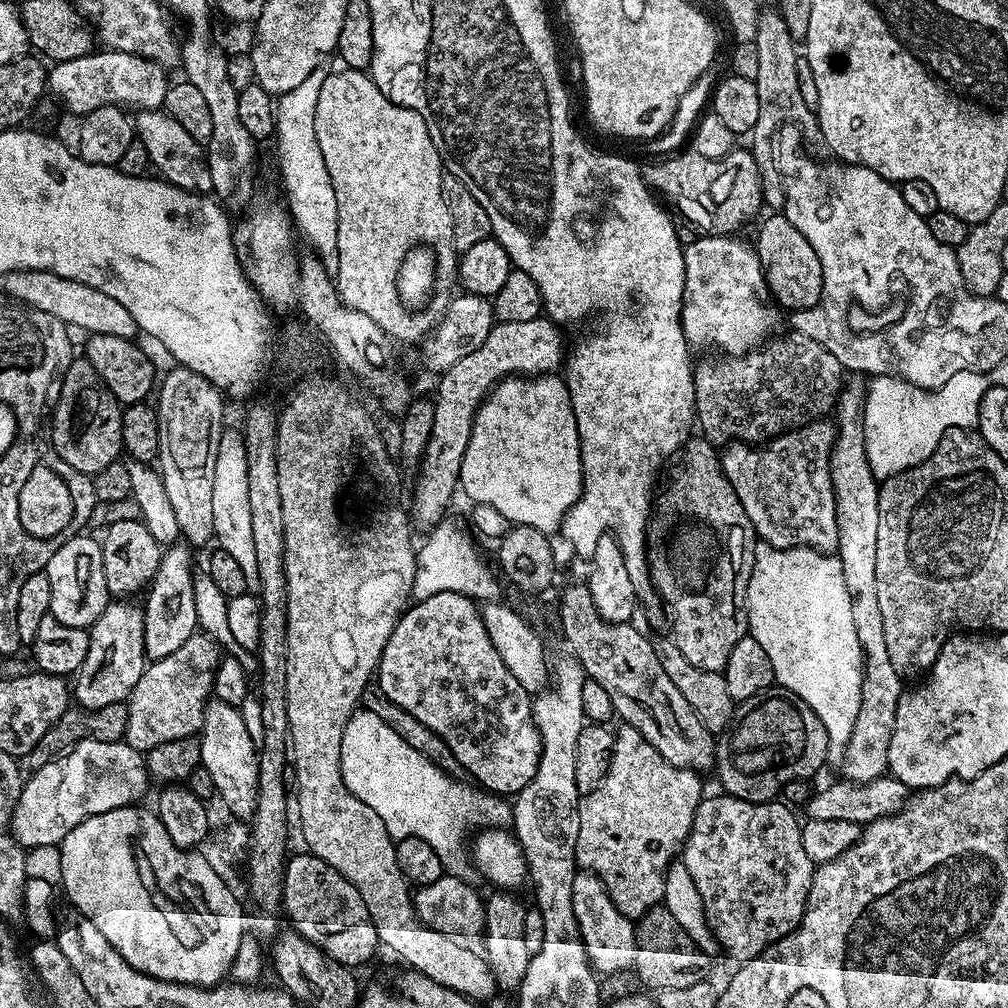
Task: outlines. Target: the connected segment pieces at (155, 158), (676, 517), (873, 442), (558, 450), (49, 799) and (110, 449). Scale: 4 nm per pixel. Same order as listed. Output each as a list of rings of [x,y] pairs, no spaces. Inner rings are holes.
[[[163,110],[155,111],[137,111],[134,116],[134,128],[138,133],[139,143],[146,146],[148,151],[148,162],[153,169],[158,171],[159,179],[166,180],[168,183],[178,186],[187,192],[199,192],[201,195],[209,195],[213,191],[212,178],[210,170],[207,166],[207,158],[205,149],[194,138],[190,138],[190,134],[178,122],[174,122],[174,118],[170,118],[167,112]]]
[[[703,434],[693,435],[684,443],[676,462],[677,464],[672,468],[672,473],[668,476],[668,485],[664,489],[662,487],[659,489],[654,500],[654,511],[651,513],[651,521],[647,529],[649,570],[652,573],[652,581],[656,585],[661,601],[670,613],[670,622],[672,618],[672,636],[676,639],[677,648],[675,651],[682,658],[686,658],[686,662],[690,662],[690,666],[698,666],[698,670],[723,673],[726,662],[730,658],[730,650],[734,650],[734,646],[738,646],[741,638],[749,635],[750,632],[748,627],[748,583],[752,573],[758,537],[750,518],[746,518],[746,510],[742,510],[742,502],[738,502],[738,494],[734,494],[734,486],[730,486],[730,482],[722,470],[717,445],[710,443]]]
[[[961,370],[935,390],[911,384],[908,387],[908,420],[904,420],[904,416],[864,416],[866,458],[872,475],[887,478],[918,466],[934,454],[946,430],[975,429],[980,422],[980,399],[989,387],[987,375]],[[912,416],[916,416],[916,420],[912,420]]]
[[[517,374],[509,376],[500,381],[487,396],[484,397],[484,403],[476,411],[476,417],[472,423],[472,433],[470,434],[470,446],[466,446],[466,458],[462,458],[462,470],[460,471],[460,488],[466,495],[472,499],[473,505],[485,504],[492,506],[498,513],[504,514],[511,523],[516,526],[526,528],[535,528],[537,532],[552,534],[561,527],[561,520],[575,503],[578,502],[580,492],[583,490],[582,476],[582,458],[579,452],[578,426],[574,418],[574,410],[570,402],[570,390],[565,377],[560,374],[536,374],[531,378],[525,378]]]
[[[95,738],[83,740],[74,745],[72,749],[59,756],[56,760],[46,762],[46,766],[35,769],[24,781],[24,789],[20,791],[20,797],[16,803],[16,809],[12,812],[10,831],[14,839],[25,850],[51,849],[60,845],[86,818],[94,814],[106,814],[106,810],[118,810],[135,805],[144,796],[150,784],[148,768],[145,757],[136,748],[132,748],[126,742],[115,740],[114,742],[98,742]]]
[[[87,358],[73,359],[62,372],[61,394],[50,421],[55,455],[82,474],[94,477],[98,470],[117,463],[124,452],[122,442],[122,405],[98,378],[98,370]]]

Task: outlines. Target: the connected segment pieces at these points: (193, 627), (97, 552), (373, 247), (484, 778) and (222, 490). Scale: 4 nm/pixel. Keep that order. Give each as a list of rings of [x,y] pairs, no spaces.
[[[172,548],[169,552],[167,549],[161,555],[160,569],[156,572],[156,576],[146,592],[148,601],[143,601],[142,604],[144,610],[144,655],[149,661],[161,660],[174,654],[174,650],[183,646],[198,628],[194,610],[194,582],[192,581],[194,565],[192,566],[192,560],[188,557],[189,549],[184,548]]]
[[[89,534],[76,535],[62,544],[61,548],[49,560],[47,566],[50,578],[50,614],[62,622],[62,626],[74,626],[85,630],[92,624],[110,602],[110,593],[106,586],[106,574],[101,541]]]
[[[344,68],[339,71],[340,72],[329,71],[327,75],[325,75],[324,81],[322,82],[322,90],[318,90],[318,106],[314,110],[314,134],[318,134],[318,150],[322,150],[322,158],[326,162],[326,171],[330,174],[330,182],[334,186],[334,198],[338,202],[338,242],[334,246],[334,257],[336,256],[336,268],[334,267],[336,291],[344,303],[354,311],[361,311],[363,314],[368,314],[373,317],[379,314],[378,312],[384,311],[388,311],[388,314],[394,314],[398,310],[398,301],[396,300],[396,288],[392,288],[392,280],[396,280],[396,264],[400,264],[400,256],[404,256],[404,248],[408,248],[408,244],[412,244],[412,240],[436,240],[436,248],[444,248],[444,272],[450,272],[448,268],[452,269],[454,272],[457,271],[458,253],[456,249],[448,251],[448,219],[450,218],[450,214],[448,213],[448,202],[444,199],[444,178],[446,173],[443,164],[440,162],[438,150],[430,138],[430,130],[426,130],[426,122],[422,118],[422,114],[418,114],[414,110],[403,108],[394,102],[390,102],[388,97],[384,95],[384,92],[378,90],[378,86],[372,81],[372,77],[367,71],[357,70],[355,68]]]
[[[443,592],[442,594],[434,594],[425,600],[415,601],[401,615],[396,624],[396,629],[390,634],[389,641],[386,642],[384,653],[381,654],[378,665],[378,680],[379,676],[381,688],[379,688],[379,691],[384,699],[393,700],[398,706],[402,706],[402,710],[414,714],[414,718],[418,718],[418,722],[422,722],[422,726],[430,726],[430,730],[434,730],[434,734],[442,737],[446,742],[446,746],[450,746],[454,758],[458,758],[458,762],[464,768],[465,773],[469,777],[472,775],[473,778],[471,777],[471,779],[481,789],[497,796],[512,798],[532,781],[540,761],[540,731],[536,729],[536,720],[532,716],[534,700],[530,693],[522,686],[522,682],[518,682],[518,678],[514,678],[514,674],[510,674],[506,662],[502,662],[494,642],[490,642],[490,634],[484,625],[481,609],[478,607],[477,601],[473,600],[471,596],[464,596],[460,592]]]
[[[225,431],[218,446],[214,467],[213,514],[215,543],[242,568],[249,585],[259,585],[258,562],[254,554],[254,529],[250,526],[250,482],[248,481],[248,448],[239,431]]]

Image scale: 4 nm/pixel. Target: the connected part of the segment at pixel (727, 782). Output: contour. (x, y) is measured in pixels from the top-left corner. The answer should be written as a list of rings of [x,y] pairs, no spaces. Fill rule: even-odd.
[[[777,687],[775,690],[759,692],[739,701],[732,713],[732,721],[719,733],[715,741],[716,758],[714,773],[720,779],[725,793],[739,800],[749,800],[755,804],[767,804],[781,795],[783,787],[795,780],[812,778],[828,760],[828,735],[814,710],[806,706],[792,692]]]

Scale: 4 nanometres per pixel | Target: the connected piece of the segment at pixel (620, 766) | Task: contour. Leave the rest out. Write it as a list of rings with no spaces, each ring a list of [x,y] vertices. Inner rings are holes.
[[[620,726],[615,729],[616,741],[614,742],[614,754],[610,758],[610,770],[606,770],[606,778],[602,778],[602,786],[598,786],[598,790],[587,793],[581,799],[580,813],[578,814],[578,822],[580,829],[578,830],[578,846],[576,847],[576,863],[585,872],[592,873],[593,876],[599,878],[604,883],[608,896],[614,902],[614,906],[624,915],[627,920],[633,922],[640,919],[651,910],[657,907],[664,899],[664,891],[666,890],[666,874],[668,873],[668,865],[673,863],[672,856],[681,851],[684,841],[687,840],[692,823],[694,822],[694,814],[698,810],[701,800],[705,799],[704,784],[699,775],[693,772],[691,768],[679,768],[670,762],[666,762],[666,758],[662,758],[662,754],[658,754],[658,750],[654,750],[654,746],[650,746],[650,742],[646,742],[646,738],[636,728]]]

